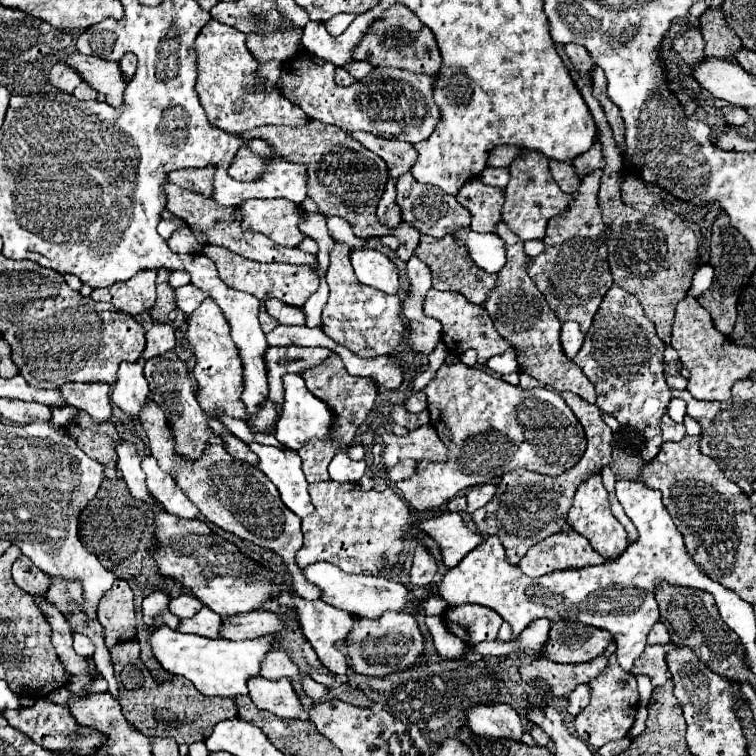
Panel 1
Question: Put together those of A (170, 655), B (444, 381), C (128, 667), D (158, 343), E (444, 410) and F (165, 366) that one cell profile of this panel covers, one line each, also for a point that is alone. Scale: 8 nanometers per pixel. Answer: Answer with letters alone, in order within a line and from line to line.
A
B E
C
D
F

